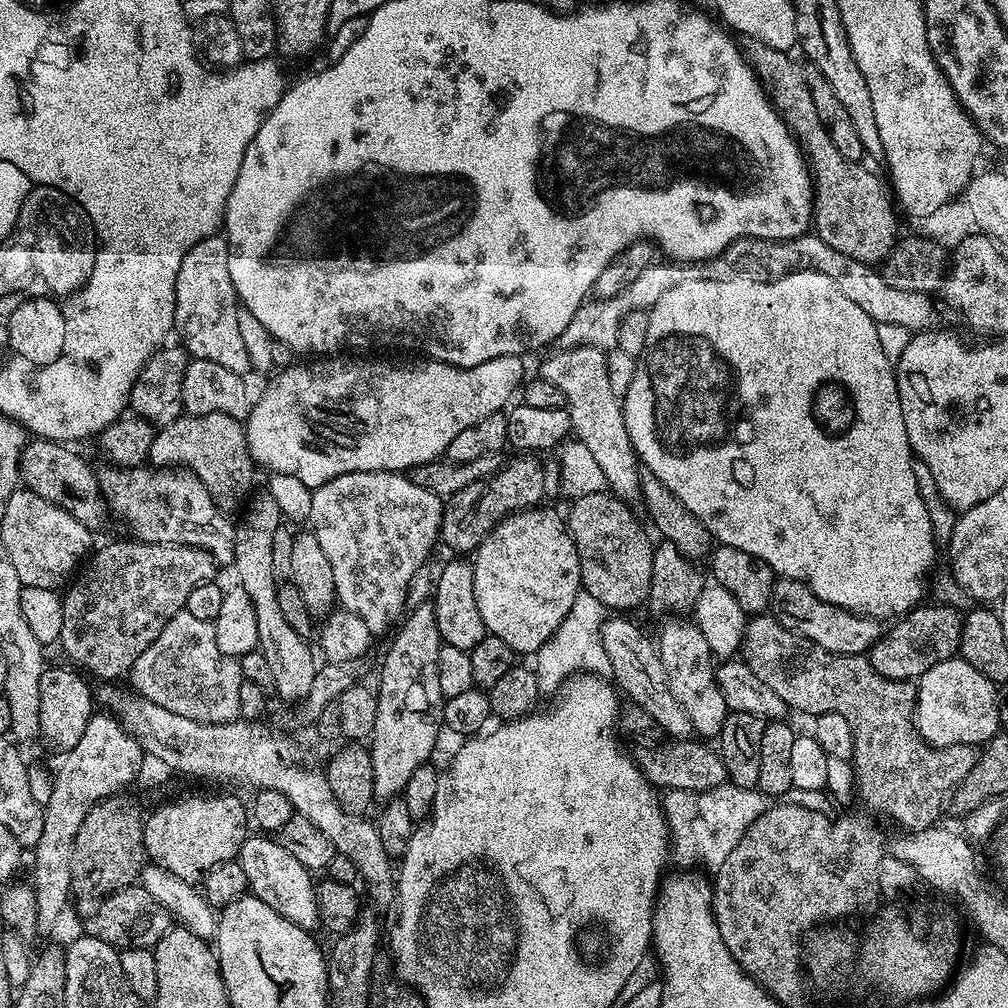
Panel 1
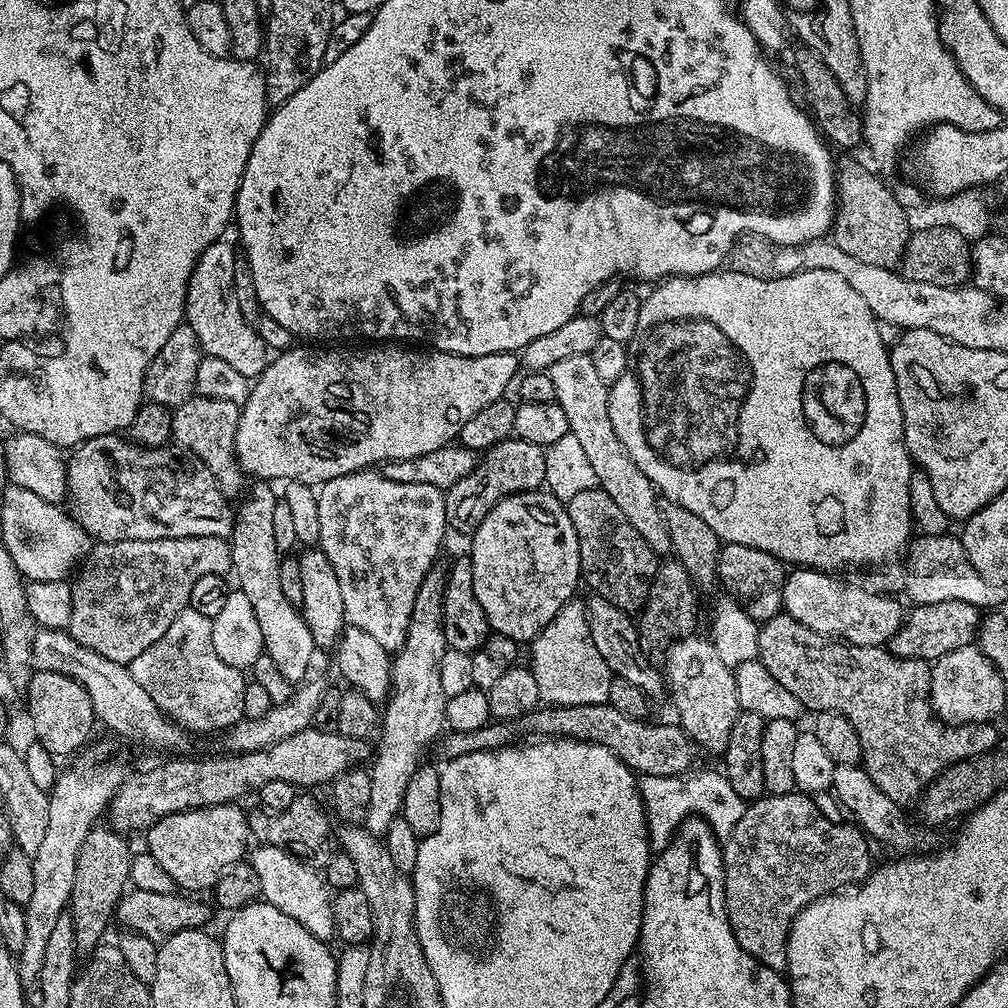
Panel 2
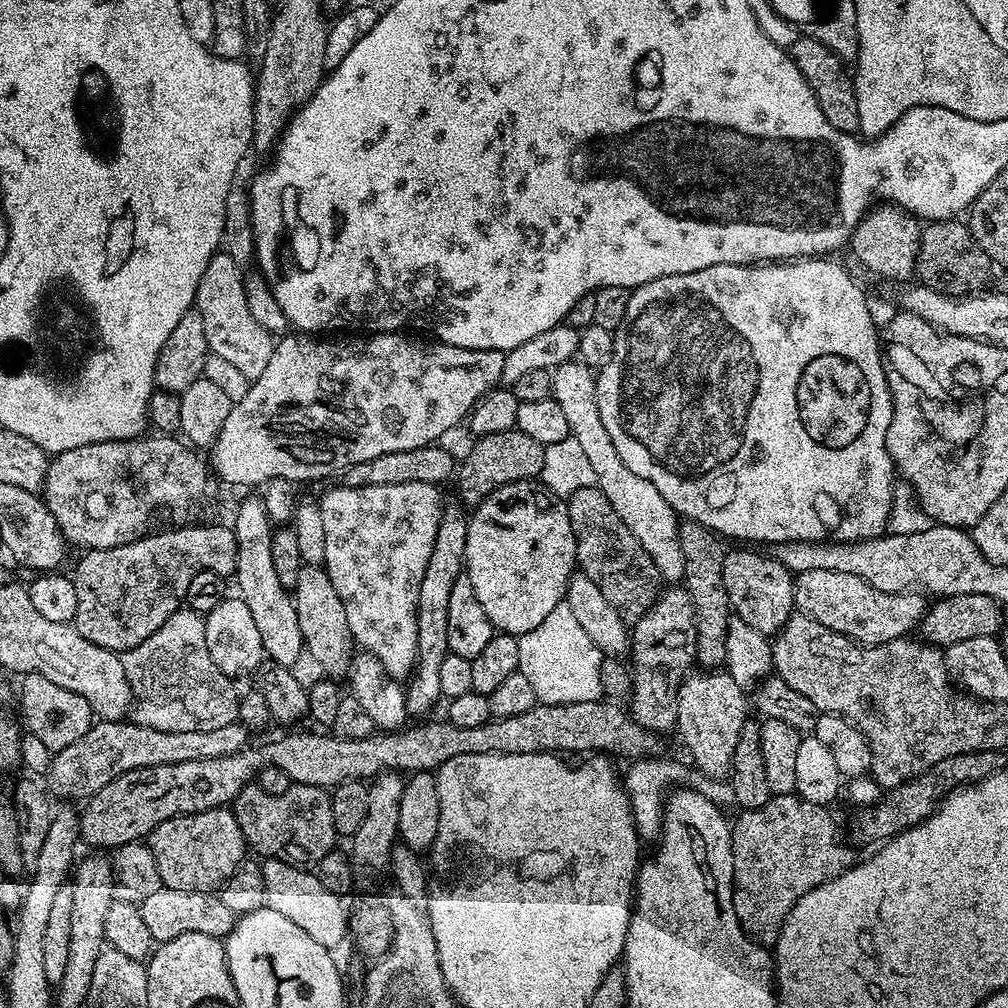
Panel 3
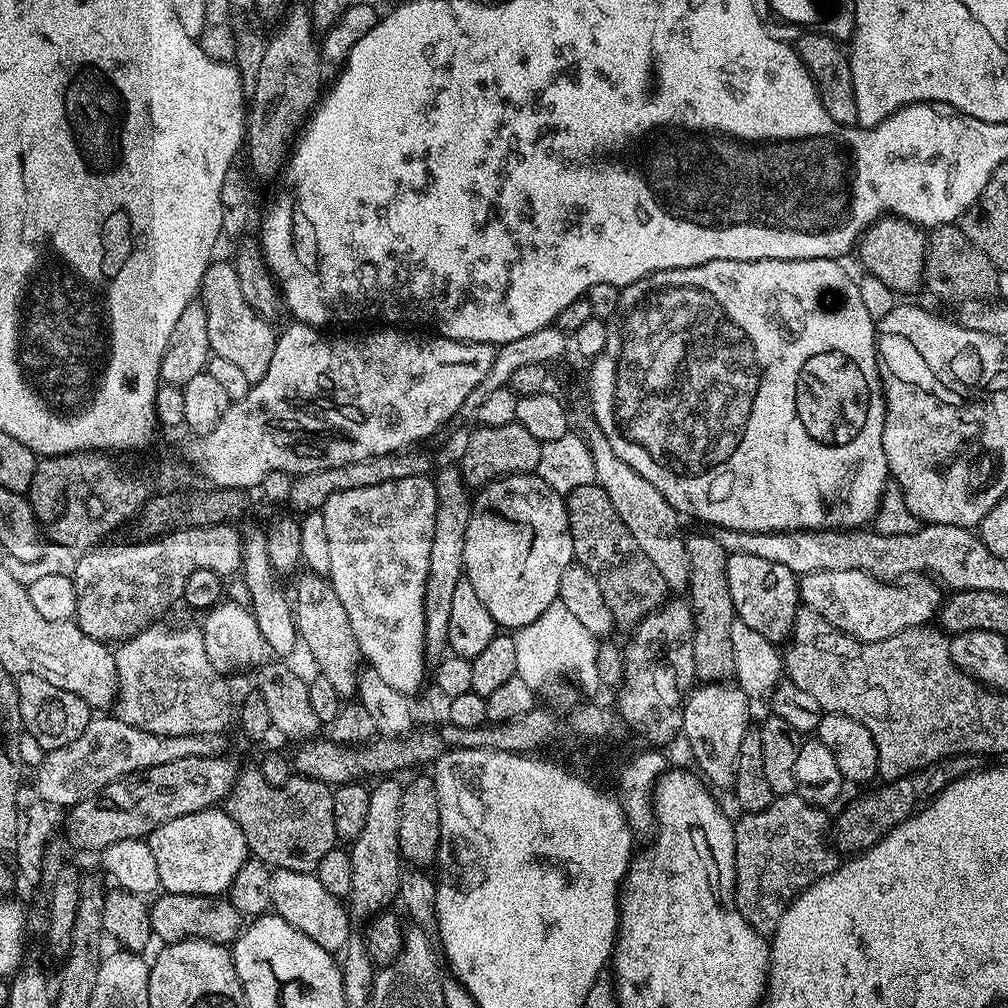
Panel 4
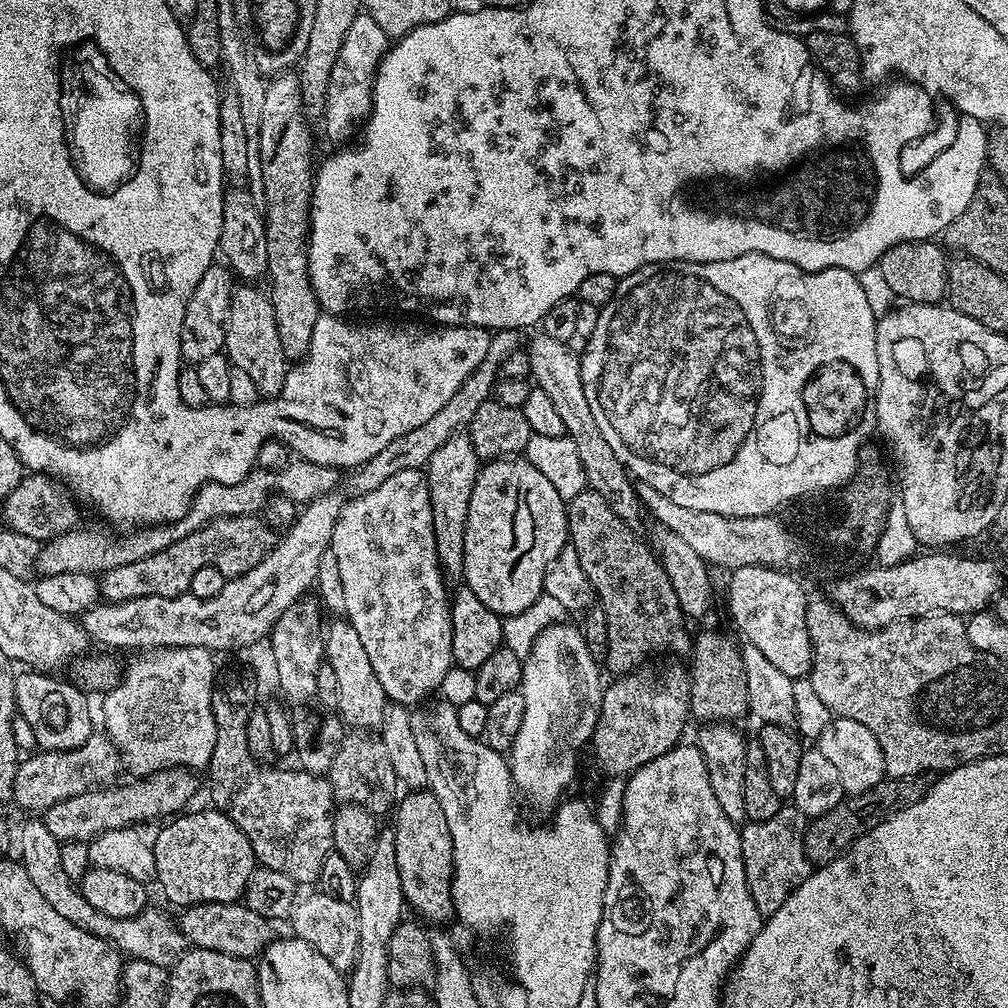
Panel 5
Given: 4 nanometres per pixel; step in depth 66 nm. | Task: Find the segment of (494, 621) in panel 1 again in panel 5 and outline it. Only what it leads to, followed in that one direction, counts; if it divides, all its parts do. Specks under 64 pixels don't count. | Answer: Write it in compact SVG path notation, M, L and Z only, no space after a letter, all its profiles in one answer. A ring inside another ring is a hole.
M525 458L489 459L481 467L480 473L478 473L474 482L474 490L470 494L470 514L466 522L466 558L464 559L462 580L470 590L474 590L474 594L478 594L478 599L484 605L490 606L490 610L497 612L501 618L522 614L522 610L526 610L543 593L544 579L546 578L548 567L554 562L554 558L558 558L558 554L568 543L568 509L566 502L559 496L558 490L554 488L553 483L540 470L536 469L531 462Z

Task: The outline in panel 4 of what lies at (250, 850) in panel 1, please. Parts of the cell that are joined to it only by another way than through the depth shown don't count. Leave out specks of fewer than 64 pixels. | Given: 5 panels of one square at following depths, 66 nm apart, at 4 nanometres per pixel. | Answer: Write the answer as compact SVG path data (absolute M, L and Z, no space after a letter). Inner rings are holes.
M275 869L272 873L272 903L275 915L290 922L290 926L302 930L306 938L314 938L318 946L322 946L333 954L347 949L350 939L350 933L348 933L349 909L345 905L344 908L340 905L343 904L341 897L331 896L326 894L326 890L322 890L322 882L318 882L315 874Z

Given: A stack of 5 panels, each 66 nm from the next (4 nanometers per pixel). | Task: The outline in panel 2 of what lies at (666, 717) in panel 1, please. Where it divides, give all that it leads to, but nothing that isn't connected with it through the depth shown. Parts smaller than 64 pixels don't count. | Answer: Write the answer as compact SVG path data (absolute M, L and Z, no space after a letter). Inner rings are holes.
M595 594L589 595L589 597L589 600L586 600L586 611L590 626L590 638L594 638L594 646L598 646L598 654L602 654L602 658L608 669L611 670L613 677L626 678L626 682L638 686L638 690L642 690L644 695L649 698L665 695L665 677L662 675L661 669L659 672L648 661L649 653L640 639L637 621L629 613L618 610L618 606L606 602L606 598Z

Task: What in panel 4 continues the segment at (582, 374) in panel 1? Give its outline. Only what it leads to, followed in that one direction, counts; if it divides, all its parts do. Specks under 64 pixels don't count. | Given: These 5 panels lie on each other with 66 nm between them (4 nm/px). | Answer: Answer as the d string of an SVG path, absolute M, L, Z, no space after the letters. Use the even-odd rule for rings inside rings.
M607 442L603 443L601 448L602 450L597 449L594 454L595 483L604 488L606 494L610 494L610 502L614 502L614 510L618 510L618 518L626 522L626 528L630 530L630 534L634 534L634 542L638 542L638 546L642 546L642 550L646 553L646 558L654 562L654 567L658 569L658 574L662 574L669 593L687 593L691 582L691 564L686 533L684 534L680 529L681 517L676 509L670 506L670 502L662 498L658 489L650 486L650 482L646 482L642 474L626 466L626 462L622 462L622 458L614 454L613 448Z

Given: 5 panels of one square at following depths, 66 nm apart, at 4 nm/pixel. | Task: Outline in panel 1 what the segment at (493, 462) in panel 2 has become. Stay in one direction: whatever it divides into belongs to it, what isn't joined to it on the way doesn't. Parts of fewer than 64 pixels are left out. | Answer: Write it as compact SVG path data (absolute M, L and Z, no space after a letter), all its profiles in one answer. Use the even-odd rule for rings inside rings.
M516 454L495 475L472 482L447 497L444 520L440 524L443 543L448 543L456 554L475 553L499 520L505 520L512 512L520 512L523 508L537 507L543 501L540 499L546 496L543 468L543 463L535 455Z

